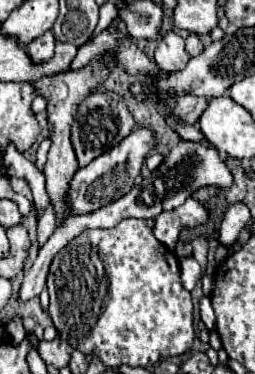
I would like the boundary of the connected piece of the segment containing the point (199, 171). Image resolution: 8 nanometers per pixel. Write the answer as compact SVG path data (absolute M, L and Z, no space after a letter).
M180 142L178 146L174 146L170 150L166 160L160 164L160 168L154 170L148 178L144 178L140 186L134 186L126 196L122 196L120 200L116 200L116 202L112 202L108 206L102 206L102 208L98 208L94 212L88 212L88 214L70 214L62 224L58 224L56 232L52 234L52 238L38 252L38 258L32 264L32 268L24 274L18 300L20 302L28 302L34 296L40 296L40 292L46 288L48 266L52 264L52 258L72 238L82 234L82 230L86 230L86 228L112 228L118 222L122 222L124 218L156 218L160 212L174 210L176 206L180 206L186 198L190 198L202 186L228 188L228 186L232 186L232 174L226 168L226 164L220 158L216 148L210 148L206 144L196 144L196 142Z

